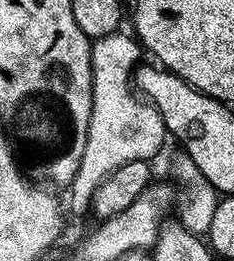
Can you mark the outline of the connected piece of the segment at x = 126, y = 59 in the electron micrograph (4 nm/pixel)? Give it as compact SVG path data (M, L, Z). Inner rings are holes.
M119 31L107 37L99 37L91 44L92 115L88 123L88 139L84 143L84 159L80 159L80 167L68 186L70 205L78 213L83 212L85 214L87 212L90 196L94 193L95 186L106 178L109 173L133 161L154 159L154 156L161 151L162 144L168 141L166 125L157 109L150 104L149 100L143 99L132 88L134 70L140 61L138 53L140 54L139 42L126 31Z

